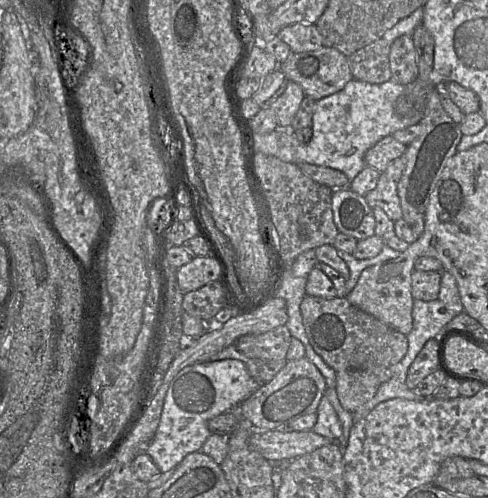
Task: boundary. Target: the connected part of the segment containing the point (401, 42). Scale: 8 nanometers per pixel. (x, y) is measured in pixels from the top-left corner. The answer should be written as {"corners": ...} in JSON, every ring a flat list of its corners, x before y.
{"corners":[[400,36,392,43,389,65,391,69,390,80,407,85,418,78,416,52,412,36]]}

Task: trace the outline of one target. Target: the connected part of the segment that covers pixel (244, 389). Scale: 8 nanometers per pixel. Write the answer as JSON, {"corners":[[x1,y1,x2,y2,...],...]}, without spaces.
{"corners":[[237,359,206,361,184,367,169,384,159,425,145,453,152,458,161,473,175,469,186,455,201,450,211,434,207,427,209,419,231,409,236,409,259,386,261,385,251,377,245,364]]}

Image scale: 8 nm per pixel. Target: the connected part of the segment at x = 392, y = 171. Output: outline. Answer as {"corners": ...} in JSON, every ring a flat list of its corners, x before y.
{"corners":[[403,157,393,160,381,173,377,186,364,196,371,209,381,208,394,222,403,218,398,183,404,169]]}

